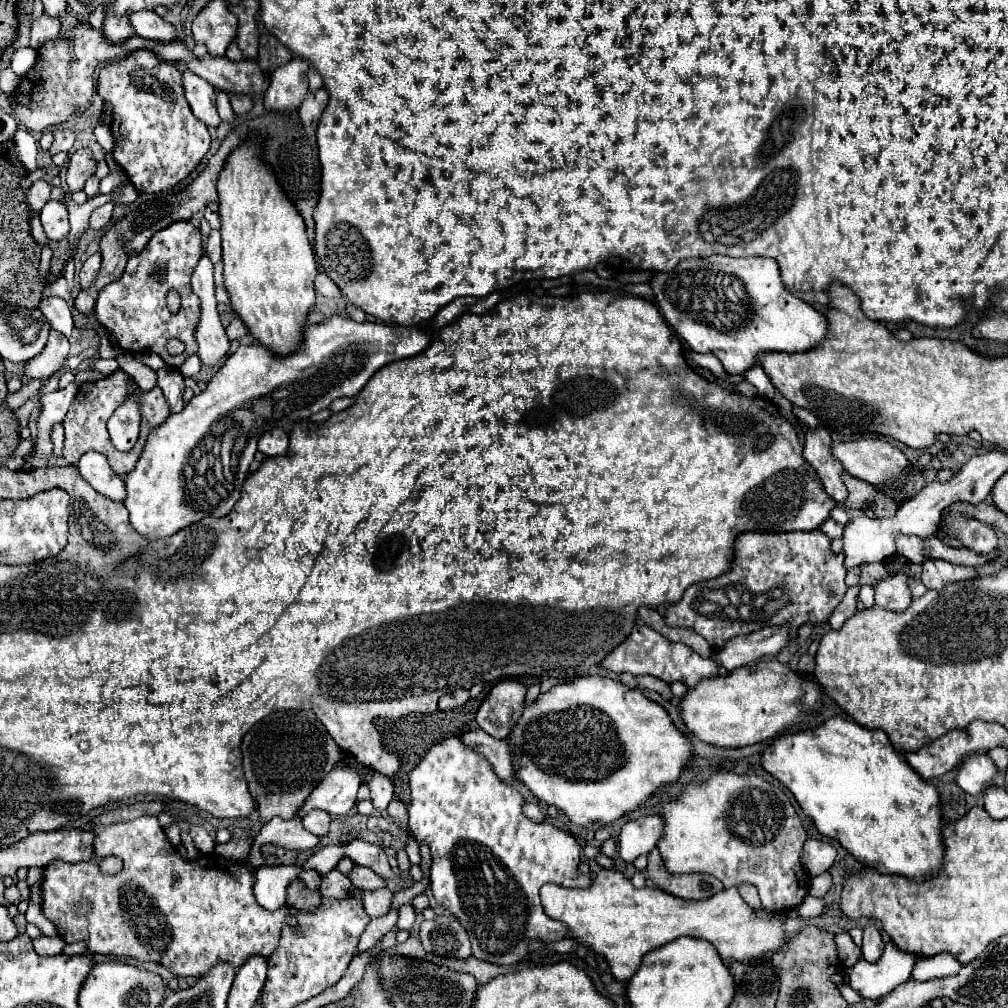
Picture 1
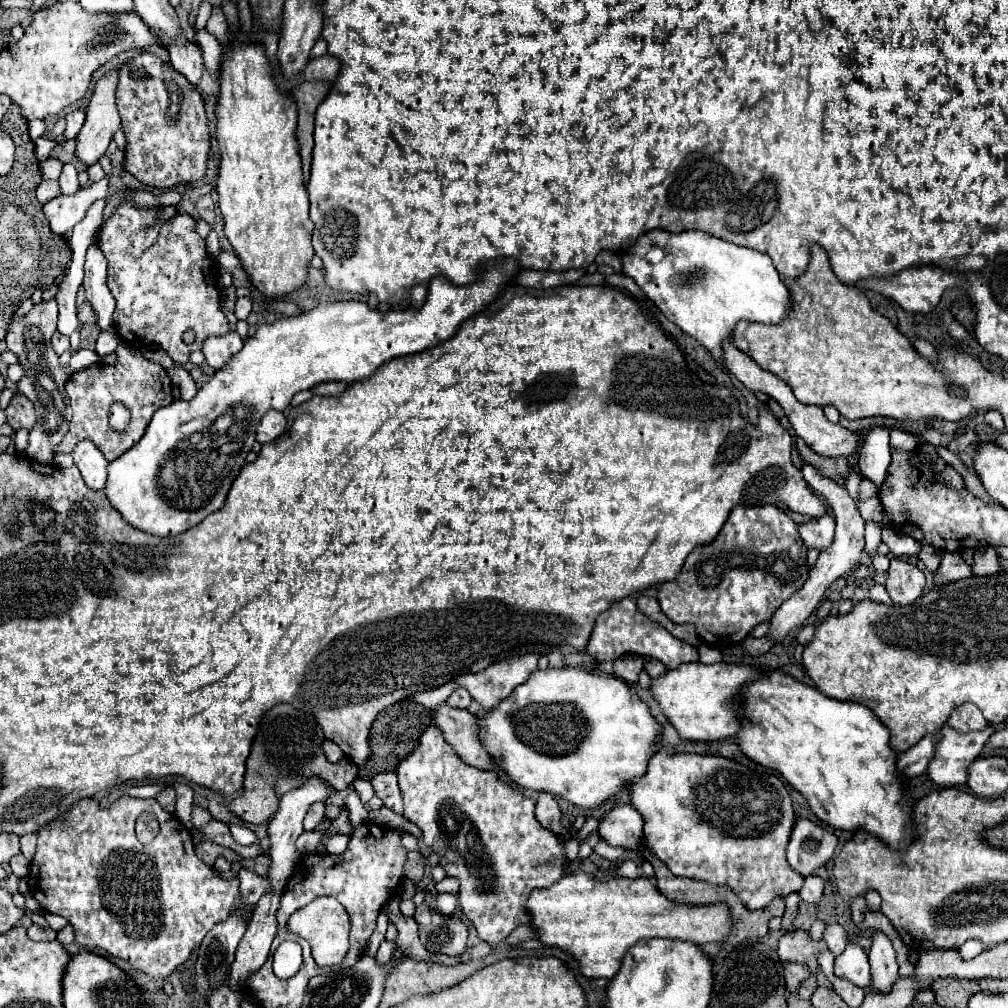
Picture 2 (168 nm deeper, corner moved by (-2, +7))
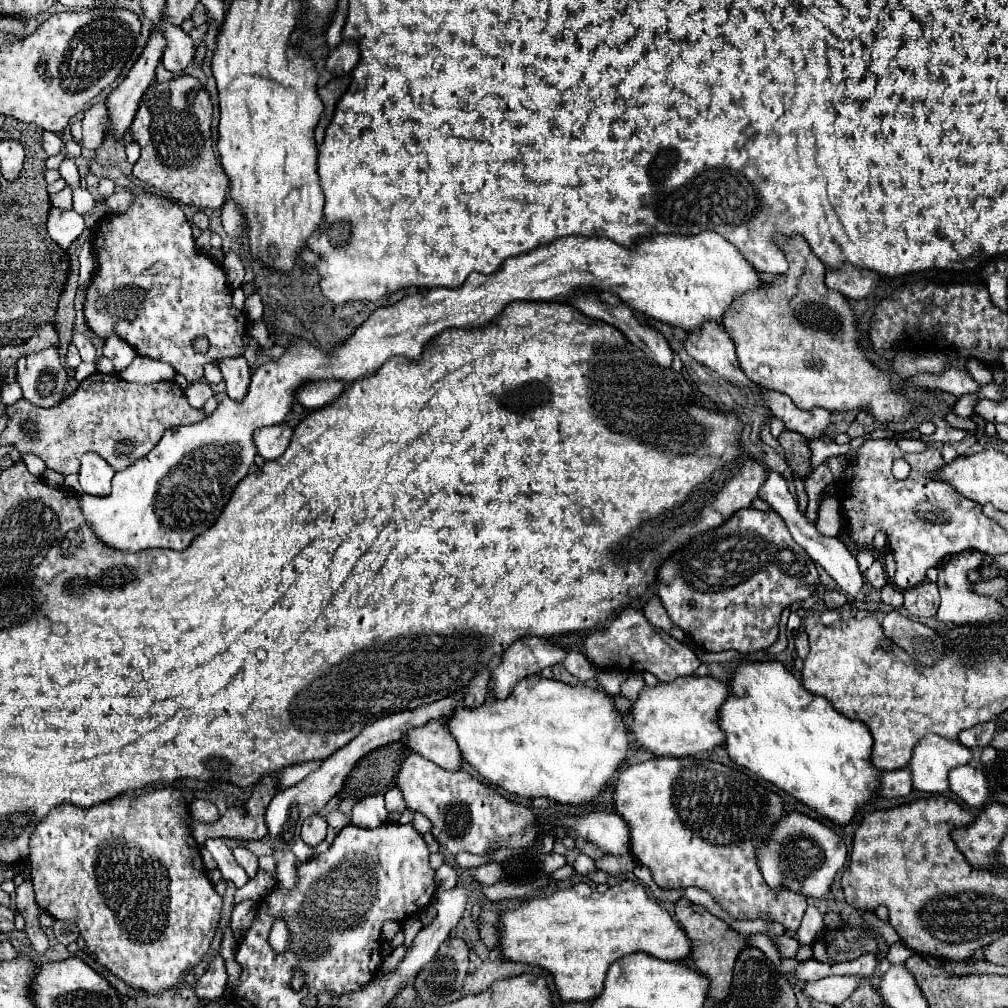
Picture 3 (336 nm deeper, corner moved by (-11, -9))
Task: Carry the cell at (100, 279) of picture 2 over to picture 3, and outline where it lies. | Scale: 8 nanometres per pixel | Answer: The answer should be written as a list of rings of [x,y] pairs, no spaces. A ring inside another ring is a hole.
[[[109,334],[105,344],[103,344],[103,356],[107,356],[113,362],[115,372],[119,372],[133,362],[137,352],[123,338],[119,338],[117,334]]]

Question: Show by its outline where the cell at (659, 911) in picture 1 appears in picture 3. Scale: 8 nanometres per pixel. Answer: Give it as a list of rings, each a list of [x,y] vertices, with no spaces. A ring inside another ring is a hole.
[[[623,880],[617,886],[609,888],[605,894],[599,894],[597,890],[593,890],[593,886],[585,882],[577,882],[573,886],[557,890],[553,896],[533,898],[525,906],[501,914],[497,926],[501,928],[503,956],[513,962],[525,962],[549,970],[555,978],[559,996],[567,1002],[595,1000],[603,992],[607,968],[621,956],[645,952],[655,958],[681,962],[683,958],[689,958],[693,950],[693,942],[687,938],[683,928],[671,918],[671,914],[665,908],[661,908],[653,898],[647,896],[641,884],[633,880]]]

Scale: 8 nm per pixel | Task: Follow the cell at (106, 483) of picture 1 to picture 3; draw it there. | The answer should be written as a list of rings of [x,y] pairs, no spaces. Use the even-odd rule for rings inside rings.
[[[83,454],[79,482],[83,492],[91,496],[107,496],[111,492],[111,478],[115,470],[99,454]]]

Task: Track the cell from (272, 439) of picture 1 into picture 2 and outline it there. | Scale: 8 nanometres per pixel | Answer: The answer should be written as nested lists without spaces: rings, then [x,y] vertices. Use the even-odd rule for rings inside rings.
[[[266,412],[266,416],[262,416],[262,420],[260,420],[258,428],[256,428],[256,440],[260,444],[272,442],[284,430],[286,430],[286,418],[284,418],[284,414],[282,412]]]

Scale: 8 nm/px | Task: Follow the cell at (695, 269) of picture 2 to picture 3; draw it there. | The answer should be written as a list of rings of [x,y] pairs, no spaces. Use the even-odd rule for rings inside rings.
[[[703,232],[699,236],[649,236],[647,240],[641,240],[633,250],[621,248],[619,244],[607,238],[585,238],[585,236],[559,238],[549,246],[535,248],[523,256],[505,260],[503,266],[493,274],[471,274],[459,288],[453,288],[453,290],[443,286],[431,288],[423,294],[407,296],[389,308],[377,308],[351,336],[347,336],[329,352],[315,348],[303,338],[291,340],[291,344],[285,348],[279,360],[271,360],[255,368],[249,390],[241,402],[223,398],[219,406],[215,408],[215,412],[209,414],[205,420],[189,424],[189,426],[169,428],[159,440],[159,444],[145,458],[141,458],[133,466],[113,476],[113,488],[109,496],[95,498],[95,496],[81,494],[85,518],[91,524],[93,532],[97,532],[97,536],[105,544],[115,546],[119,550],[139,552],[147,548],[169,548],[169,550],[183,552],[185,548],[191,546],[191,542],[197,536],[201,536],[207,528],[215,524],[215,520],[221,516],[237,484],[249,474],[249,468],[253,466],[253,458],[257,456],[257,446],[253,442],[255,430],[285,422],[287,414],[293,410],[293,404],[297,402],[295,394],[301,386],[305,386],[313,378],[339,380],[339,382],[353,384],[357,380],[363,380],[375,374],[391,358],[421,360],[425,348],[443,330],[483,328],[491,324],[497,316],[501,316],[505,306],[515,300],[567,302],[569,296],[577,290],[601,290],[601,292],[613,290],[629,308],[643,312],[653,320],[677,326],[685,330],[687,334],[691,334],[691,332],[699,332],[705,322],[721,324],[725,314],[733,310],[733,302],[737,296],[743,296],[747,292],[757,292],[763,288],[765,288],[765,282],[759,278],[759,272],[743,258],[743,254],[733,244],[729,244],[723,236],[715,232]],[[205,468],[215,468],[215,472],[209,472]],[[213,482],[215,482],[215,492],[209,492],[207,488],[213,486]],[[213,498],[215,498],[215,504],[213,504]]]

